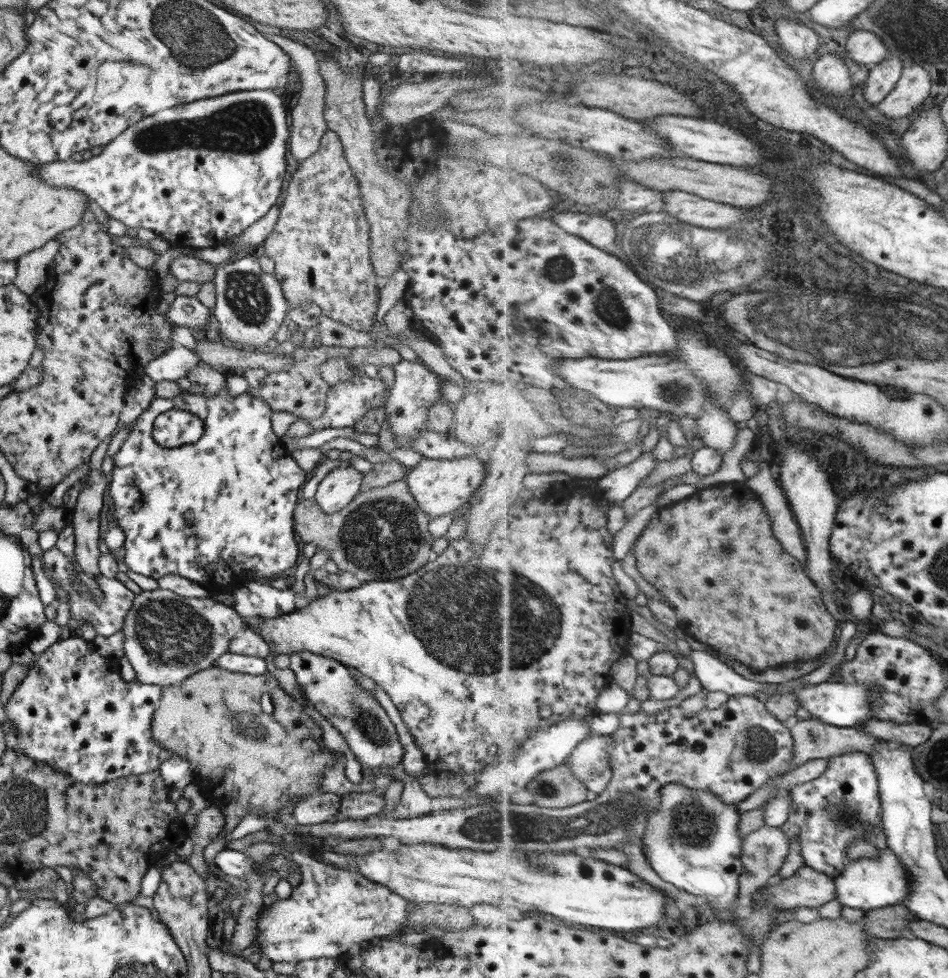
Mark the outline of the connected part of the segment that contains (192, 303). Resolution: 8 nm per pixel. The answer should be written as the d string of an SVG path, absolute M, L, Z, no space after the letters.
M175 295L166 311L166 319L170 324L190 328L197 335L202 332L210 312L195 296Z

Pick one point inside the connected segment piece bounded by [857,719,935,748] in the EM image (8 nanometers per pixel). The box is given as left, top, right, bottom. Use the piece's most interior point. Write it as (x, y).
(914, 734)

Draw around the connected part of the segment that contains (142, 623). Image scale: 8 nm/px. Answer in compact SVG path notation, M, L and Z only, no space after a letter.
M157 587L134 594L131 608L124 616L122 632L122 654L135 672L138 682L160 687L177 685L199 670L214 664L214 660L225 654L229 642L248 627L245 618L240 617L231 605L226 605L207 597L193 598L178 596L172 591Z

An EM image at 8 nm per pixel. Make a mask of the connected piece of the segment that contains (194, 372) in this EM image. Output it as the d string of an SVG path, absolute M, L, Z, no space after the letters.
M197 361L197 364L183 378L176 380L176 384L190 393L210 397L221 387L225 388L225 379L220 369L211 369L210 365Z

